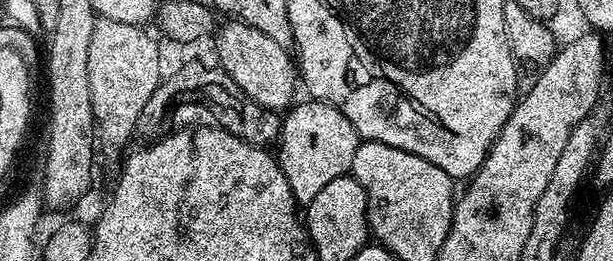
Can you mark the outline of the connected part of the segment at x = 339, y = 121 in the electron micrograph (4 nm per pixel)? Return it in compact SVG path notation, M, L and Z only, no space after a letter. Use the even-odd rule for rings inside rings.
M300 100L282 114L277 142L279 166L285 179L289 179L296 202L303 207L322 191L325 183L333 183L333 179L350 174L353 155L361 143L353 123L345 119L337 107L324 101L306 100Z

